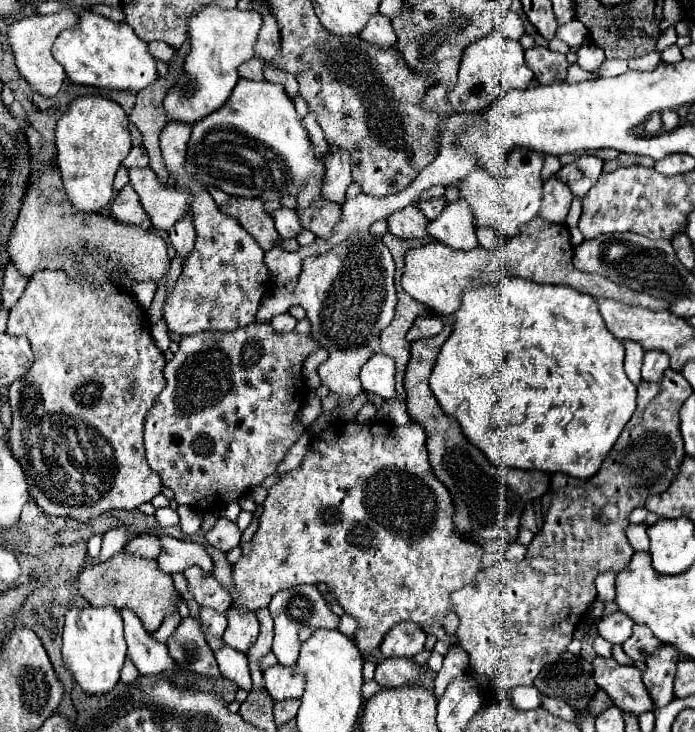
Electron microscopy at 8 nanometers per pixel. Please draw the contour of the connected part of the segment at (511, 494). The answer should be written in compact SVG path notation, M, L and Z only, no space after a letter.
M451 322L445 324L443 332L439 336L417 340L411 344L411 360L407 364L405 372L405 390L407 390L407 412L415 424L421 424L427 434L427 450L429 450L429 464L433 468L433 474L437 480L441 480L447 490L451 492L455 514L453 524L457 532L471 540L473 544L487 544L491 540L513 540L519 534L519 516L527 502L533 500L533 496L543 496L549 490L549 476L545 472L527 472L527 470L515 470L491 464L487 456L467 442L467 438L461 432L461 426L455 418L449 418L437 404L437 398L433 396L429 388L429 376L433 372L433 364L439 356L441 346L449 338L453 326Z

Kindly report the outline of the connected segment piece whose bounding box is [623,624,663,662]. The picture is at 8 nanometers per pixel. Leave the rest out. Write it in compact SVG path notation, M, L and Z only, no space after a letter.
M633 626L633 636L627 640L627 644L623 644L623 652L627 656L631 656L633 660L641 660L645 662L649 656L653 656L663 644L659 640L655 640L653 632L647 626Z

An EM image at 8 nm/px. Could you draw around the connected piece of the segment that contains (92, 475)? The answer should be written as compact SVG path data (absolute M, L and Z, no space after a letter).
M41 270L35 272L35 276L31 278L31 282L27 284L21 300L17 302L17 306L9 312L9 322L7 322L7 334L11 336L27 336L31 348L33 348L33 366L31 370L15 380L9 386L9 404L13 410L13 424L7 432L7 440L9 440L9 450L15 456L15 460L21 466L29 466L25 468L25 476L27 476L27 484L29 484L29 492L31 492L31 500L39 506L39 510L45 516L69 516L77 522L91 522L95 518L99 518L101 514L109 512L109 510L135 510L145 502L151 502L159 492L161 492L161 478L157 472L153 472L145 460L145 448L143 448L143 420L147 416L147 412L151 410L157 394L165 388L165 376L163 376L163 366L165 366L165 356L157 350L157 346L151 340L149 334L149 318L143 312L143 308L139 306L139 302L133 298L133 294L127 292L119 292L121 288L113 286L111 282L105 282L99 288L91 288L87 284L77 284L73 280L67 278L65 272L61 270Z

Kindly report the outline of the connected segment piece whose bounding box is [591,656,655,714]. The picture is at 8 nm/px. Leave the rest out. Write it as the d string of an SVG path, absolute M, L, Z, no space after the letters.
M597 656L591 664L597 686L601 686L611 696L615 706L633 714L655 708L643 686L641 672L635 666L621 666L613 658L607 660L601 656Z

